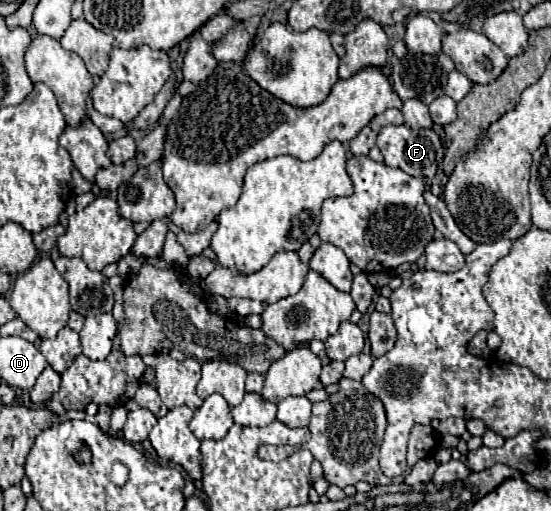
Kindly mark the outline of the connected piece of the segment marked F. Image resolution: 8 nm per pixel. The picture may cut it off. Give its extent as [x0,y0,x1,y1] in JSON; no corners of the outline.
[376,124,442,178]

